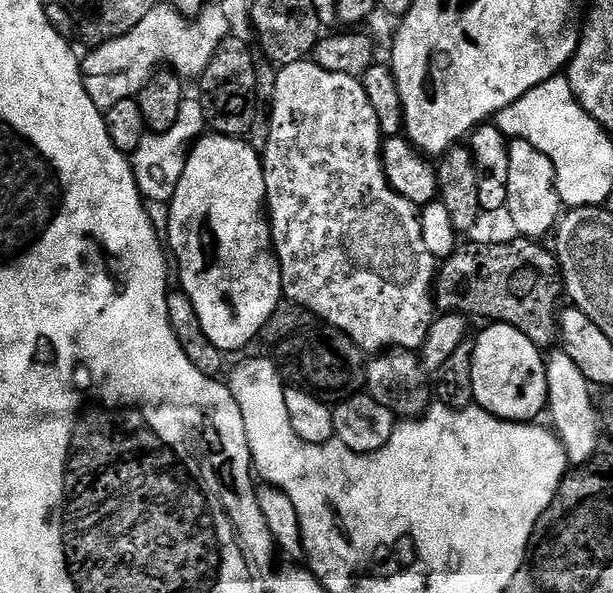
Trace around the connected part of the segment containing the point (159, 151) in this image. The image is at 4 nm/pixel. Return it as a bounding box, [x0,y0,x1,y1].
[131,98,206,204]

